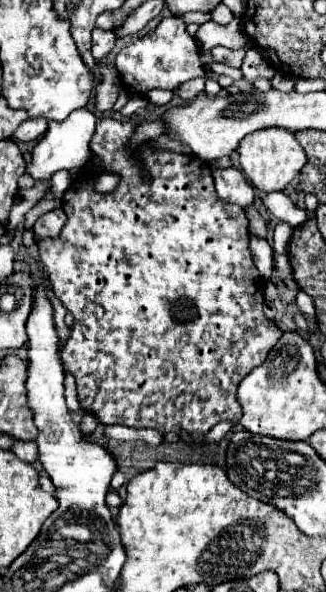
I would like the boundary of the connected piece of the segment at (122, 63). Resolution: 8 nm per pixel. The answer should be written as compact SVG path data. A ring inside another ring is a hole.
M167 17L157 25L151 35L145 35L143 39L123 47L115 59L115 67L125 83L125 89L131 93L145 95L145 91L149 89L173 91L185 81L205 75L205 67L199 61L199 53L199 45L193 37L187 35L181 17Z

